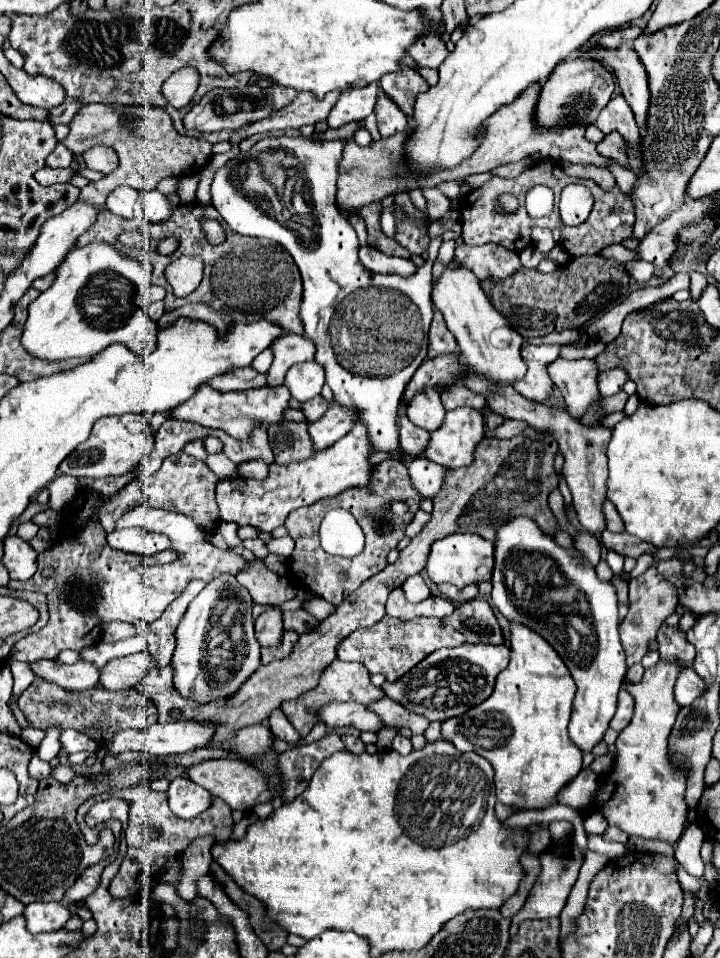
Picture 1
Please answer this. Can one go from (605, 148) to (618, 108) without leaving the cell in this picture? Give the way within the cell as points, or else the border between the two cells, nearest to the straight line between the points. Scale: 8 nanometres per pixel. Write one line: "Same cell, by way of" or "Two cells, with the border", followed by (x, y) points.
Two cells, with the border (605, 135), (610, 134), (612, 131), (617, 131), (628, 142), (628, 145), (630, 145), (631, 147), (629, 151), (631, 168)

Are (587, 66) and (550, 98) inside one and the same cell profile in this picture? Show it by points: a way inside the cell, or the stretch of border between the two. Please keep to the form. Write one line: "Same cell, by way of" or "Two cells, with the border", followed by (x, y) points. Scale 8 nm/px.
Same cell, by way of (564, 78)

